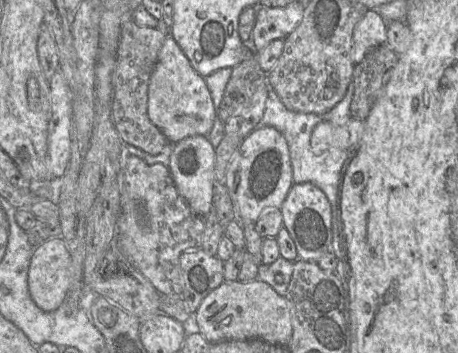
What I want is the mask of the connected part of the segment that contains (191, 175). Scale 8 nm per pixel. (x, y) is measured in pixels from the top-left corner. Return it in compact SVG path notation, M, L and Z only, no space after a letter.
M194 135L174 144L169 162L172 179L183 199L199 216L206 217L213 208L215 180L215 148L207 136Z

